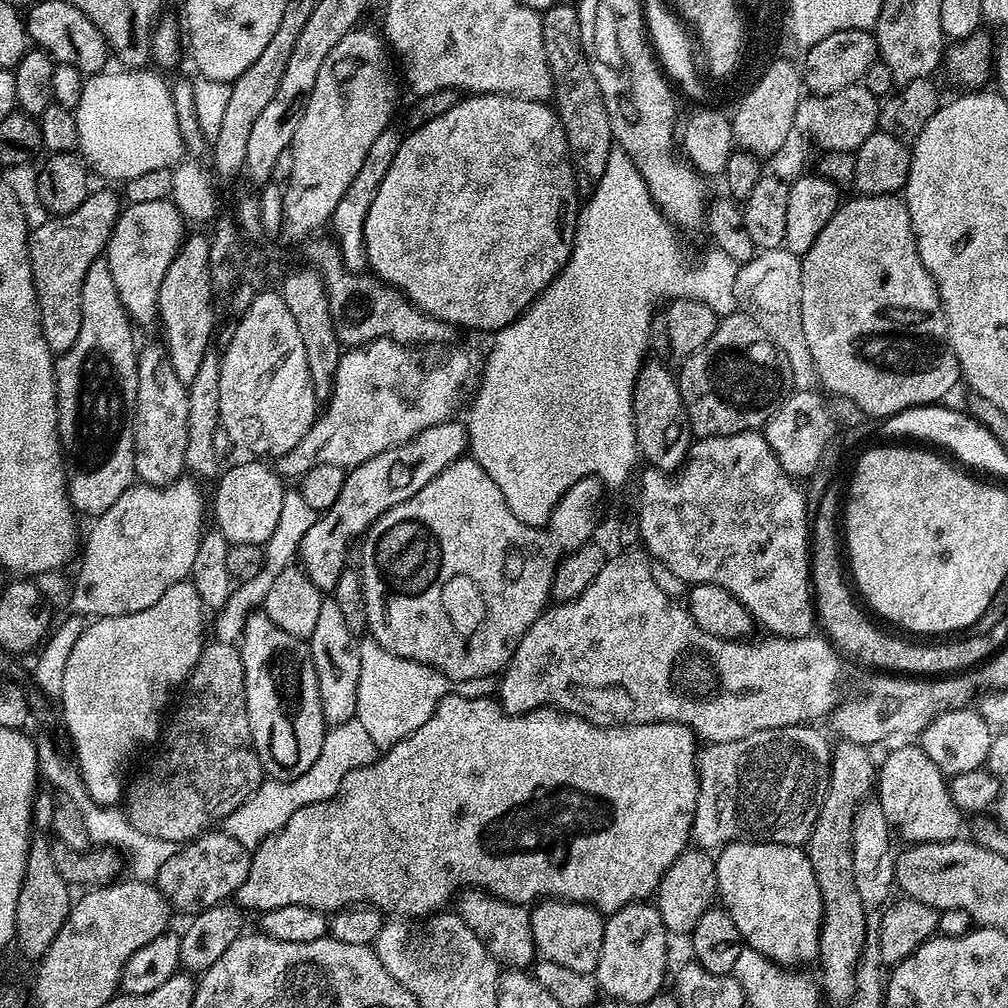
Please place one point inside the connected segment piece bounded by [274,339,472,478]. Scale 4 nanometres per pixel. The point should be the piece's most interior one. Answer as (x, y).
(382, 395)

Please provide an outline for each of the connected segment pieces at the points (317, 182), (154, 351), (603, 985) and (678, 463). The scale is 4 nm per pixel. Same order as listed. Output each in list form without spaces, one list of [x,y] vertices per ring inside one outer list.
[[[364,26],[348,32],[346,38],[342,38],[342,42],[338,42],[338,46],[334,46],[334,50],[326,54],[326,62],[322,62],[322,70],[318,70],[318,82],[314,82],[314,90],[306,102],[304,113],[298,122],[298,130],[294,130],[290,149],[294,166],[282,188],[284,224],[296,232],[312,232],[331,221],[338,202],[342,202],[346,190],[350,190],[350,182],[358,178],[362,162],[374,143],[374,138],[378,138],[378,134],[382,134],[382,130],[393,123],[392,115],[396,112],[396,80],[388,65],[389,49],[377,33],[376,36],[367,32]]]
[[[148,344],[145,348],[143,345],[136,358],[138,390],[132,433],[137,477],[145,484],[163,486],[173,484],[185,475],[186,426],[190,406],[186,385],[180,381],[178,374],[174,374],[174,366],[170,366],[167,351],[157,344]]]
[[[655,903],[627,904],[611,913],[604,922],[602,954],[594,979],[599,991],[624,1004],[643,1006],[665,987],[664,975],[668,972],[669,933],[664,927]]]
[[[649,359],[638,370],[632,399],[632,421],[636,447],[647,467],[671,474],[684,465],[694,437],[692,428],[688,425],[688,415],[680,397],[680,385],[673,369],[671,372],[666,365]]]

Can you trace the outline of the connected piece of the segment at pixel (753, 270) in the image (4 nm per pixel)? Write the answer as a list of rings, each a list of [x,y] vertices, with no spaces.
[[[766,248],[757,251],[749,261],[741,263],[734,278],[734,294],[739,311],[745,316],[751,316],[754,322],[762,326],[762,330],[774,342],[774,346],[784,355],[788,364],[788,373],[792,376],[792,388],[796,390],[812,390],[817,387],[816,367],[810,354],[810,346],[806,346],[806,334],[802,331],[802,266],[801,257],[790,249]]]

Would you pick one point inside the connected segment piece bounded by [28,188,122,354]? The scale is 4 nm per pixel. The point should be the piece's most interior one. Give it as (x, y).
(62, 250)

